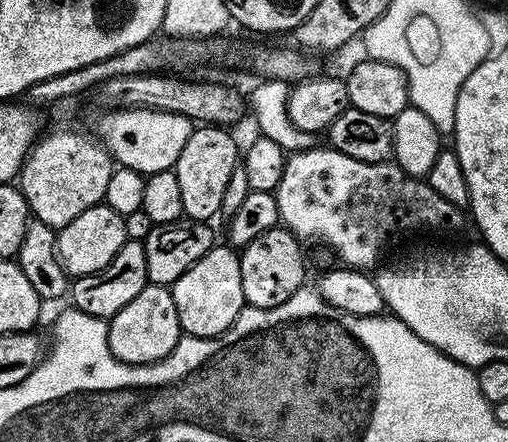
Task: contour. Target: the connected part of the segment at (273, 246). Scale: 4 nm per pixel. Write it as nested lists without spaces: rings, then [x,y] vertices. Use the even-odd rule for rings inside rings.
[[[277,227],[243,246],[239,254],[239,275],[242,278],[242,293],[251,308],[269,309],[280,306],[290,295],[303,288],[306,265],[296,235],[284,227]]]

